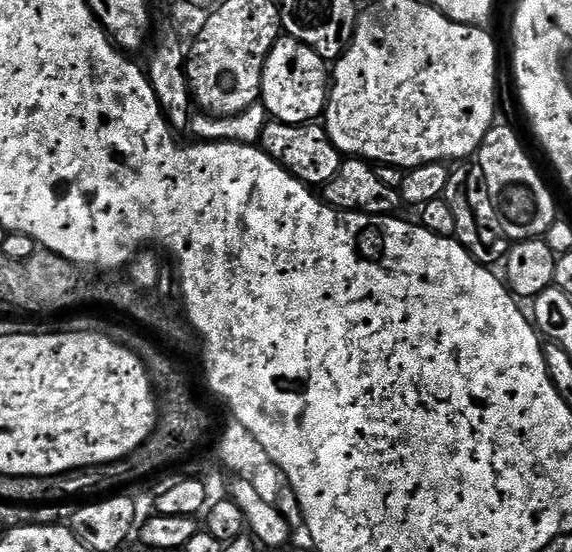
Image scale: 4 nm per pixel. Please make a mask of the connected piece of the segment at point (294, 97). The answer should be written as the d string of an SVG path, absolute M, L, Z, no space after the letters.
M282 37L265 62L260 102L276 122L311 123L324 116L330 86L331 71L319 53L301 40Z

